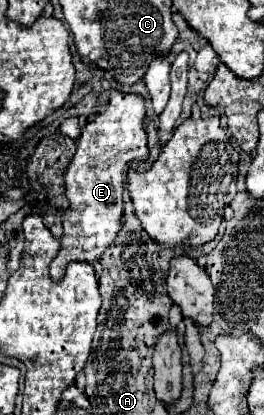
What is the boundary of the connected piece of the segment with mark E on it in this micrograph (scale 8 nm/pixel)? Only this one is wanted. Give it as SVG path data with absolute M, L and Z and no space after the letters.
M112 90L110 102L102 114L90 118L78 138L78 150L66 170L66 196L70 208L64 212L64 236L62 248L50 264L50 276L54 282L62 280L68 262L94 264L110 248L122 228L122 190L126 172L134 160L144 162L148 158L146 132L144 132L144 98L138 94L122 94Z

